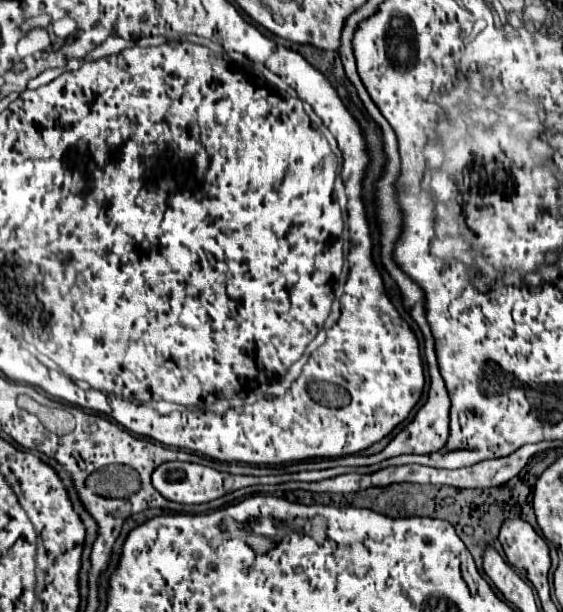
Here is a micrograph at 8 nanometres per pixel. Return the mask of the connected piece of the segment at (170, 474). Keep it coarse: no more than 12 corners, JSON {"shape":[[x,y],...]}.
{"shape":[[162,463],[152,485],[170,501],[208,503],[248,487],[292,481],[220,473],[206,465]]}

